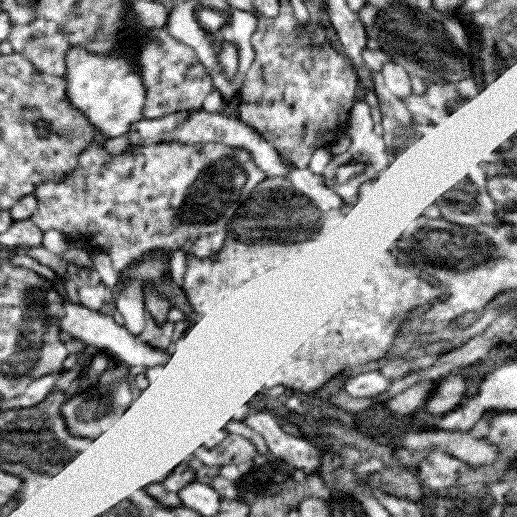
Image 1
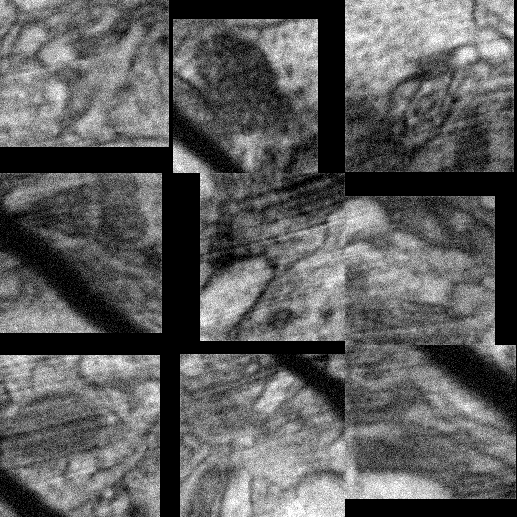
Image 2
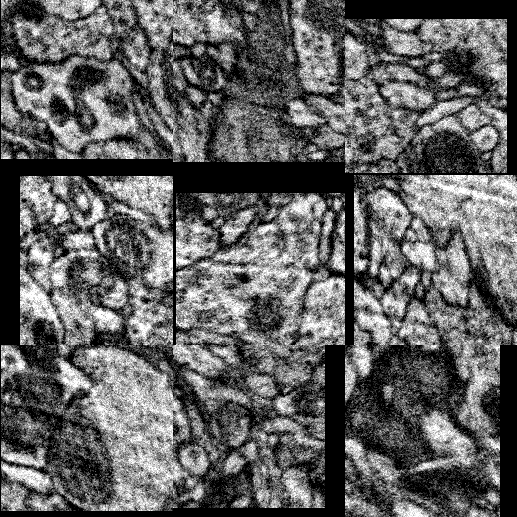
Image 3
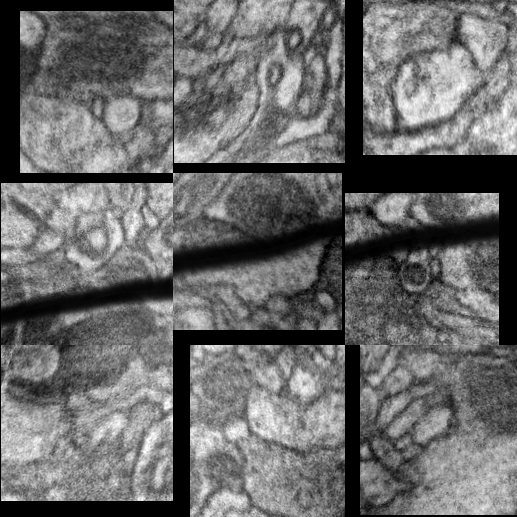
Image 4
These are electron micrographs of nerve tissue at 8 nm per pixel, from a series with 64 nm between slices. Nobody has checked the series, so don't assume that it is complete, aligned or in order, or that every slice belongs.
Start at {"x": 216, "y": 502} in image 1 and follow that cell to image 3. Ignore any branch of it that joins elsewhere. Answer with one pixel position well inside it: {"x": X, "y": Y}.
{"x": 426, "y": 256}

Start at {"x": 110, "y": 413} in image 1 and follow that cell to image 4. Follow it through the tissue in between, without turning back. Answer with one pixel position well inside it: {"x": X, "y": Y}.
{"x": 437, "y": 423}

